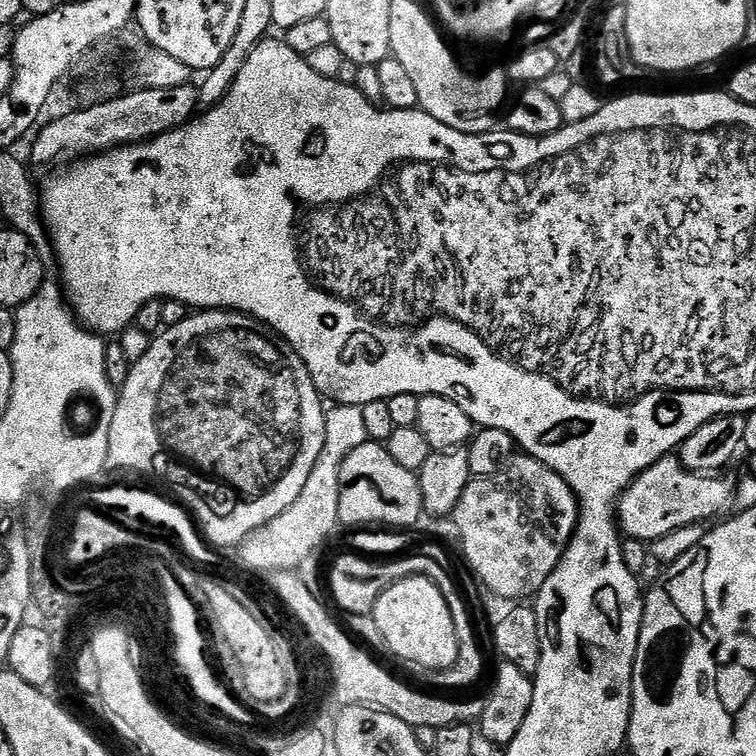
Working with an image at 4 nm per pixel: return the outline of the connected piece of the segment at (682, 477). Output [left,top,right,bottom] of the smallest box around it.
[618,455,734,542]

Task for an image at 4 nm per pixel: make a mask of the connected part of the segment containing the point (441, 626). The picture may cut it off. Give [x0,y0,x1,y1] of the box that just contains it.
[370,576,460,672]

